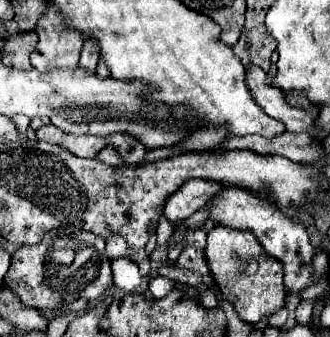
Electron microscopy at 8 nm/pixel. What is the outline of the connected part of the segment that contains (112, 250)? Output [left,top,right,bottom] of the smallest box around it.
[107,235,127,259]

